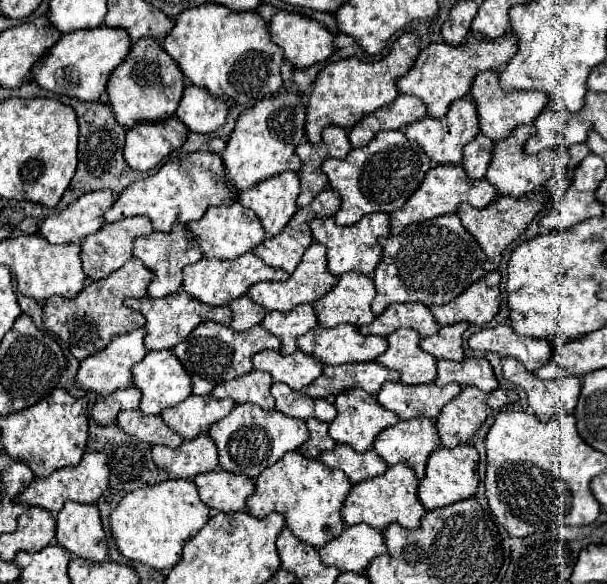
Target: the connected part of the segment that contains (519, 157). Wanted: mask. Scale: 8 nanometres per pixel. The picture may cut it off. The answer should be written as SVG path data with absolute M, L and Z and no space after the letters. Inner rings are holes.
M533 123L529 125L519 125L509 133L509 137L495 141L493 151L491 151L491 163L487 169L487 181L499 191L499 195L509 195L509 197L521 197L529 191L533 191L537 185L541 185L545 179L551 177L553 171L565 169L569 165L569 151L565 147L555 149L555 151L541 151L537 155L527 155L523 151L525 141L535 133Z

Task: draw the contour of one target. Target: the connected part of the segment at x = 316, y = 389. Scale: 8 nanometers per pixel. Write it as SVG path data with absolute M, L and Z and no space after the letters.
M345 363L335 367L325 367L321 377L317 377L311 385L307 385L305 393L313 399L337 395L341 391L361 387L363 391L375 395L385 381L397 381L399 373L387 367L369 363Z

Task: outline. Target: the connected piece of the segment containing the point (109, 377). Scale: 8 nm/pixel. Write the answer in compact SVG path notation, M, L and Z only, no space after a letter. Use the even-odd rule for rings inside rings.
M135 329L133 333L117 335L111 339L111 343L105 349L81 359L79 371L75 375L75 387L79 387L83 391L97 393L97 395L109 395L117 389L129 387L131 385L131 367L147 355L147 349L143 345L143 337L145 337L145 329Z

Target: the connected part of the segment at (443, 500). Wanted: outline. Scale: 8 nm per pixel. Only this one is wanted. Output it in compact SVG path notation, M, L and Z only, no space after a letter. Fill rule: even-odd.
M457 445L453 449L445 449L445 447L435 449L429 457L425 477L419 483L421 505L425 509L437 509L437 507L445 507L445 505L473 497L479 483L477 463L479 463L479 455L473 445Z

